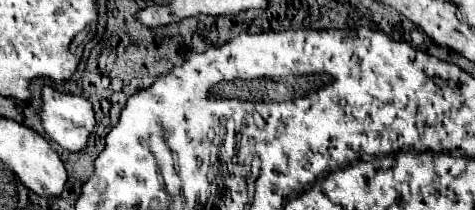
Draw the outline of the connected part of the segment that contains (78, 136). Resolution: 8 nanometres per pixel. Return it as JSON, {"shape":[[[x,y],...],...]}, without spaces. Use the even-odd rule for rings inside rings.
{"shape":[[[51,86],[43,88],[41,118],[47,136],[69,152],[83,150],[95,128],[95,114],[89,100],[57,92]]]}

